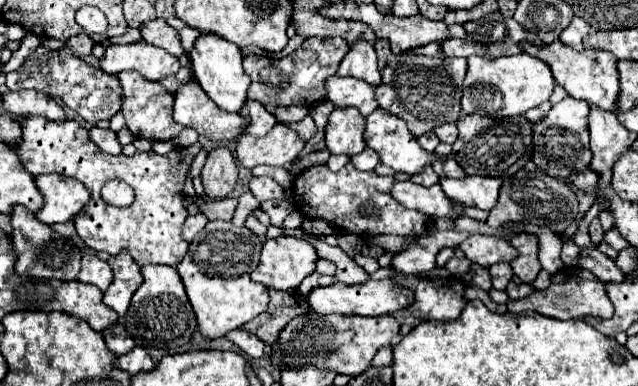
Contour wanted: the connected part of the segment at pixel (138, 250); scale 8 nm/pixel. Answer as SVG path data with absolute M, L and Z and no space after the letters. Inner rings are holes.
M31 115L31 117L23 117L21 127L23 127L23 141L17 145L17 155L23 167L33 177L43 175L43 173L61 173L65 177L75 177L91 191L89 205L85 205L85 209L81 209L81 213L73 219L77 227L77 235L83 239L87 247L95 251L107 251L109 255L117 255L121 253L121 249L127 249L139 267L145 267L145 265L177 267L179 265L179 261L185 257L187 247L189 247L189 243L181 239L181 227L187 219L187 209L183 207L183 199L185 199L183 183L187 179L193 159L201 151L199 141L189 147L175 147L167 155L157 155L155 151L147 151L147 153L137 151L133 157L125 157L125 155L113 157L113 155L99 151L99 147L89 139L89 133L77 121L49 121L45 117ZM113 179L127 183L135 191L135 201L129 207L115 207L101 199L101 187Z

